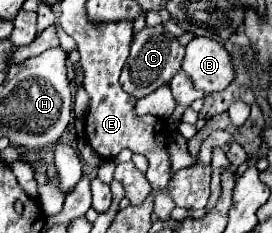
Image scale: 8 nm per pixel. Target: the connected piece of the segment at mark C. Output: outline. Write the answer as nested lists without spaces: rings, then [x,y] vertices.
[[[162,24],[152,26],[152,28],[146,26],[134,38],[130,58],[126,60],[120,74],[120,86],[124,92],[132,96],[138,96],[138,98],[148,96],[150,92],[154,92],[156,88],[172,80],[172,76],[180,70],[182,58],[184,58],[184,46],[178,42],[176,36],[172,36]]]

